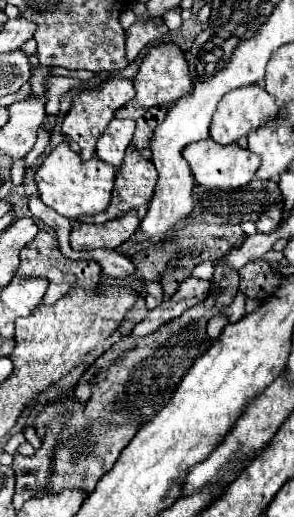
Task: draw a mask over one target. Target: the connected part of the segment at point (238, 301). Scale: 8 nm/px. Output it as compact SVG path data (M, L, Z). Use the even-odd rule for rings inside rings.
M238 291L238 293L234 295L234 301L232 301L230 305L222 307L222 313L226 315L228 323L236 323L236 321L240 321L240 319L246 315L246 311L244 311L244 301L246 301L246 295L244 295L242 291Z

